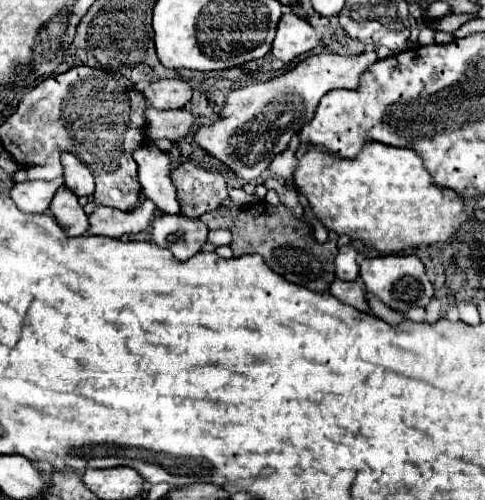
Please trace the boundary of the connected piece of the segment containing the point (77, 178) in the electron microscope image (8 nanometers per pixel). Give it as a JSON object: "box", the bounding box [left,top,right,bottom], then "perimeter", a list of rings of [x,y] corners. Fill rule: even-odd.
{"box":[61,152,95,196],"perimeter":[[[69,152],[61,154],[61,164],[63,164],[63,178],[65,178],[63,186],[69,188],[75,196],[91,196],[95,190],[95,180],[91,170]]]}

